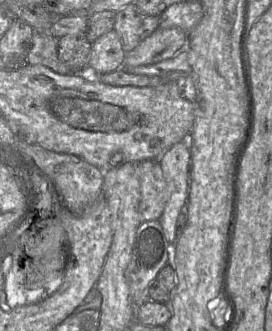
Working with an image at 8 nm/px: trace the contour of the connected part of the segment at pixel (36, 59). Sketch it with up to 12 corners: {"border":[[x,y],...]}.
{"border":[[35,32],[24,58],[59,74],[72,73],[59,59],[57,39]]}

